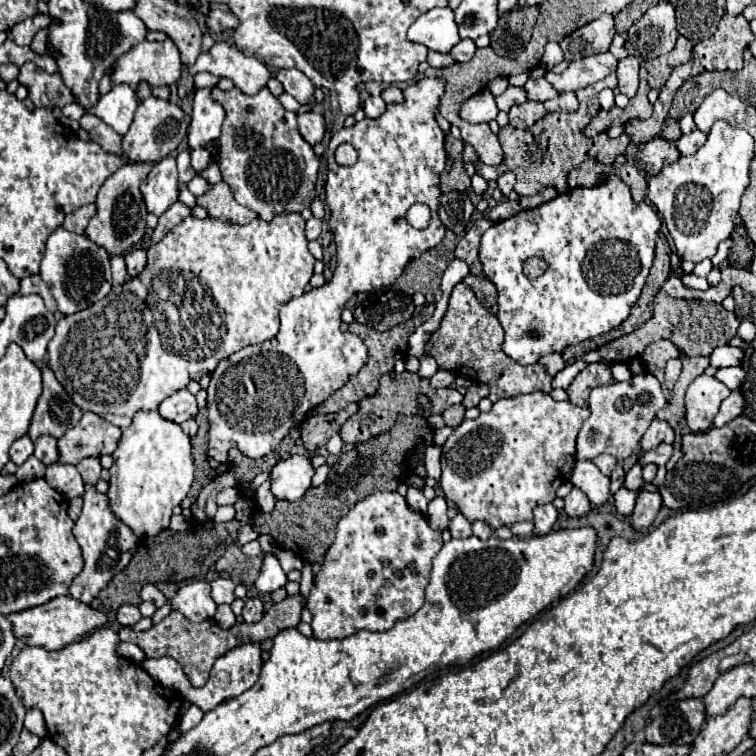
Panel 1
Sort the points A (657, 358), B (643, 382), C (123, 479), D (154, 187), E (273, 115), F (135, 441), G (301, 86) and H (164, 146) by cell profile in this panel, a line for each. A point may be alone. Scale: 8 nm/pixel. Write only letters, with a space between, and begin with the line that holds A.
A
B
C F
D
E
G
H

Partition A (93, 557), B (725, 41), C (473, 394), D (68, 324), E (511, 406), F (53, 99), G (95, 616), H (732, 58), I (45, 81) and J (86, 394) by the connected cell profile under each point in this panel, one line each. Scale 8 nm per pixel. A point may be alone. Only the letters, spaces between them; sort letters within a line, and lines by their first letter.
A
B H
C
D J
E
F I
G

